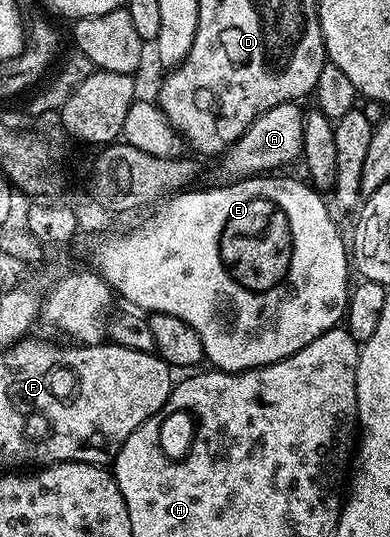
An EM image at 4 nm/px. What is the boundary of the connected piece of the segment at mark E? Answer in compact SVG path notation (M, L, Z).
M261 174L240 178L235 182L224 182L228 184L222 185L221 188L204 188L201 192L183 191L175 195L166 208L153 220L146 221L141 228L132 228L129 232L118 233L117 236L94 237L88 244L88 260L92 263L89 265L112 287L113 293L119 299L121 296L122 299L129 300L133 309L144 314L174 314L174 318L182 318L186 326L194 326L198 338L202 338L205 361L213 369L221 372L248 372L251 368L264 368L282 358L290 358L295 352L302 350L302 346L310 346L314 338L326 334L345 319L348 311L350 257L342 246L337 221L333 214L331 216L328 213L328 208L320 197L323 195L303 179L300 181L292 176L280 175L284 174Z

